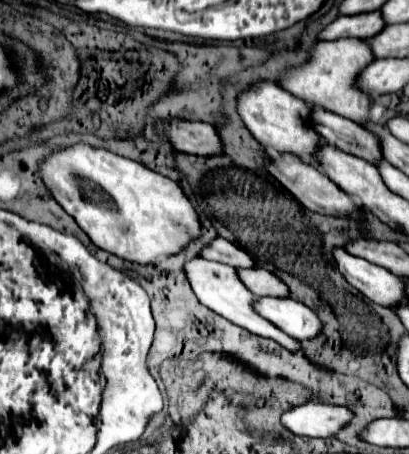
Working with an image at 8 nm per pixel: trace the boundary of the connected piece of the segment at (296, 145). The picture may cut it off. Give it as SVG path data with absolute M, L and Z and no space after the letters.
M257 83L251 91L243 93L239 97L239 115L245 121L247 129L253 133L253 137L279 151L279 153L293 153L303 161L309 163L319 163L317 153L325 145L325 139L319 137L311 129L311 105L307 105L303 99L287 93L283 87L275 83Z

